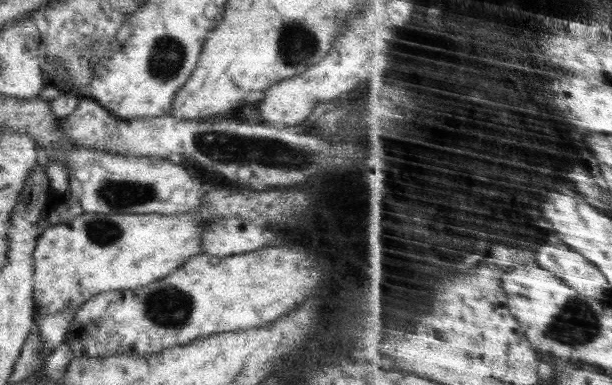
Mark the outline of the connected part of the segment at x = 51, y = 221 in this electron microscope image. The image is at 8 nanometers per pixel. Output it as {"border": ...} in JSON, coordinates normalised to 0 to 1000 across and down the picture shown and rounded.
{"border":[[[85,494],[78,506],[78,525],[74,530],[62,574],[67,597],[82,592],[85,584],[108,579],[113,569],[137,556],[132,525],[127,512],[113,496],[106,501],[88,501]]]}

